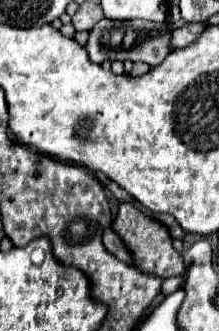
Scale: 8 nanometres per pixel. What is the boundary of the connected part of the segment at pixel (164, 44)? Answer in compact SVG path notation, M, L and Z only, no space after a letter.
M102 19L100 23L94 25L94 29L90 31L90 39L86 43L88 55L94 63L102 63L106 59L120 59L120 61L142 61L148 65L158 65L164 61L164 57L168 57L172 53L172 45L170 45L170 37L172 31L168 27L168 23L152 23L152 21L110 21L110 19Z

